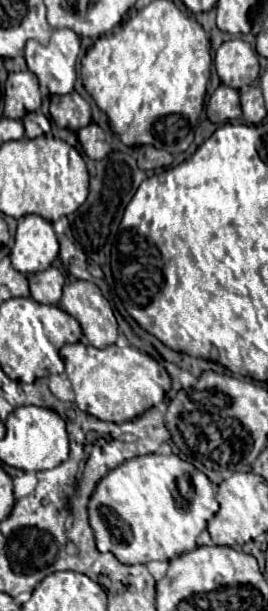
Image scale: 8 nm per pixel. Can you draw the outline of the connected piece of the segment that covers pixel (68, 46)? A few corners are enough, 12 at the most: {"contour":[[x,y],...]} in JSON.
{"contour":[[55,29],[47,45],[27,41],[27,67],[49,93],[77,79],[79,37]]}

